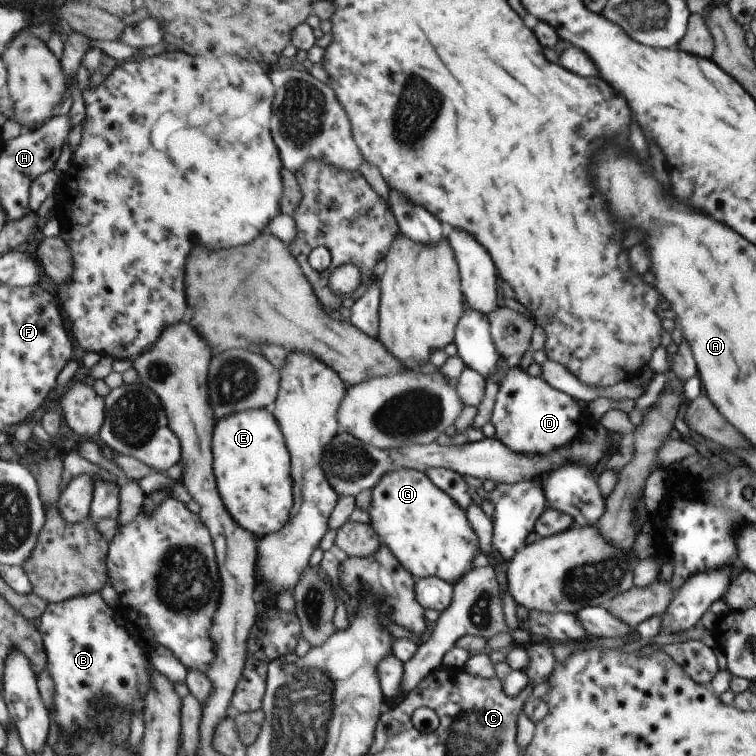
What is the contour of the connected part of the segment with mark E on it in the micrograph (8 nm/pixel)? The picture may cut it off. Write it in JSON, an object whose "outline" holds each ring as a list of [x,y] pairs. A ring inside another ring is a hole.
{"outline":[[[270,409],[247,410],[216,421],[212,450],[218,489],[233,520],[258,538],[281,530],[291,508],[289,453]]]}

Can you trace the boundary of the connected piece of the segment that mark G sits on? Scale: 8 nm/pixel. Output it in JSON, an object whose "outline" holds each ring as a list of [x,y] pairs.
{"outline":[[[397,468],[381,476],[371,488],[369,522],[380,544],[387,546],[400,564],[415,579],[435,577],[454,584],[471,570],[471,558],[477,550],[477,536],[461,510],[425,473]]]}

